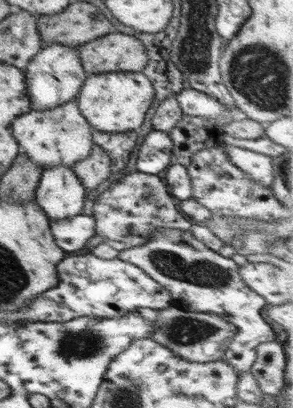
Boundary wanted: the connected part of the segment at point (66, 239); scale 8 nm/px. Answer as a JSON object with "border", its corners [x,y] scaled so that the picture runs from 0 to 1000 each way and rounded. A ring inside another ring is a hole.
{"border":[[[287,522],[205,542],[174,539],[171,566],[195,603],[229,625],[294,618],[304,586],[324,578],[328,544]]]}

